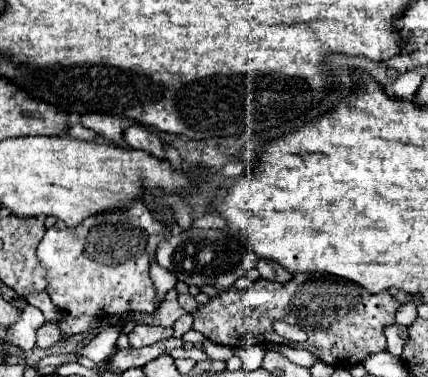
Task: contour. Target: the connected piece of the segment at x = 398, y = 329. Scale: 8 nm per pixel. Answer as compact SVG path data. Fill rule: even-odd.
M390 324L390 326L384 328L384 336L388 340L388 352L392 356L400 356L402 348L404 348L404 344L408 340L406 326L402 326L402 324Z

